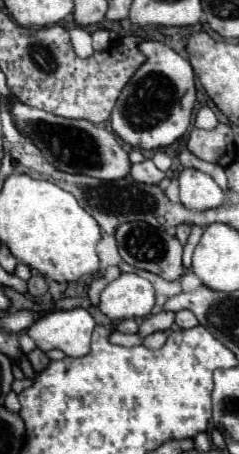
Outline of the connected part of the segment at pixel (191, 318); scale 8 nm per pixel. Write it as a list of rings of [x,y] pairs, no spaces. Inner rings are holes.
[[[179,311],[175,323],[177,323],[177,327],[181,327],[181,329],[191,329],[191,327],[195,327],[199,321],[197,321],[197,317],[195,317],[191,311]]]

